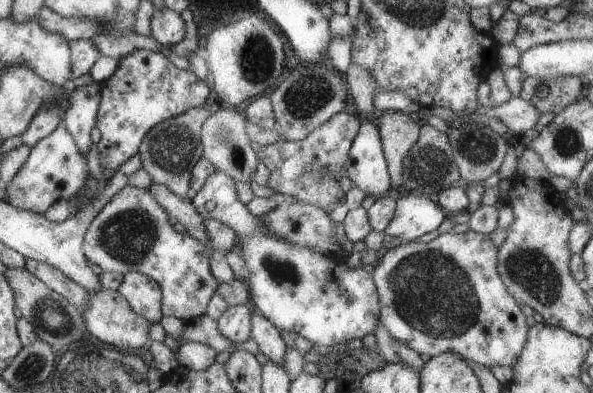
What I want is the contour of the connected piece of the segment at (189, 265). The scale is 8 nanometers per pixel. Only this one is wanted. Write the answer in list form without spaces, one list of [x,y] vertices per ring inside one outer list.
[[[125,185],[94,216],[81,245],[86,261],[100,267],[104,273],[115,272],[121,275],[133,271],[150,278],[161,290],[161,314],[175,317],[182,322],[196,319],[205,314],[209,299],[215,294],[218,282],[210,273],[210,258],[207,251],[186,232],[178,234],[168,224],[167,213],[155,202],[148,189]]]

